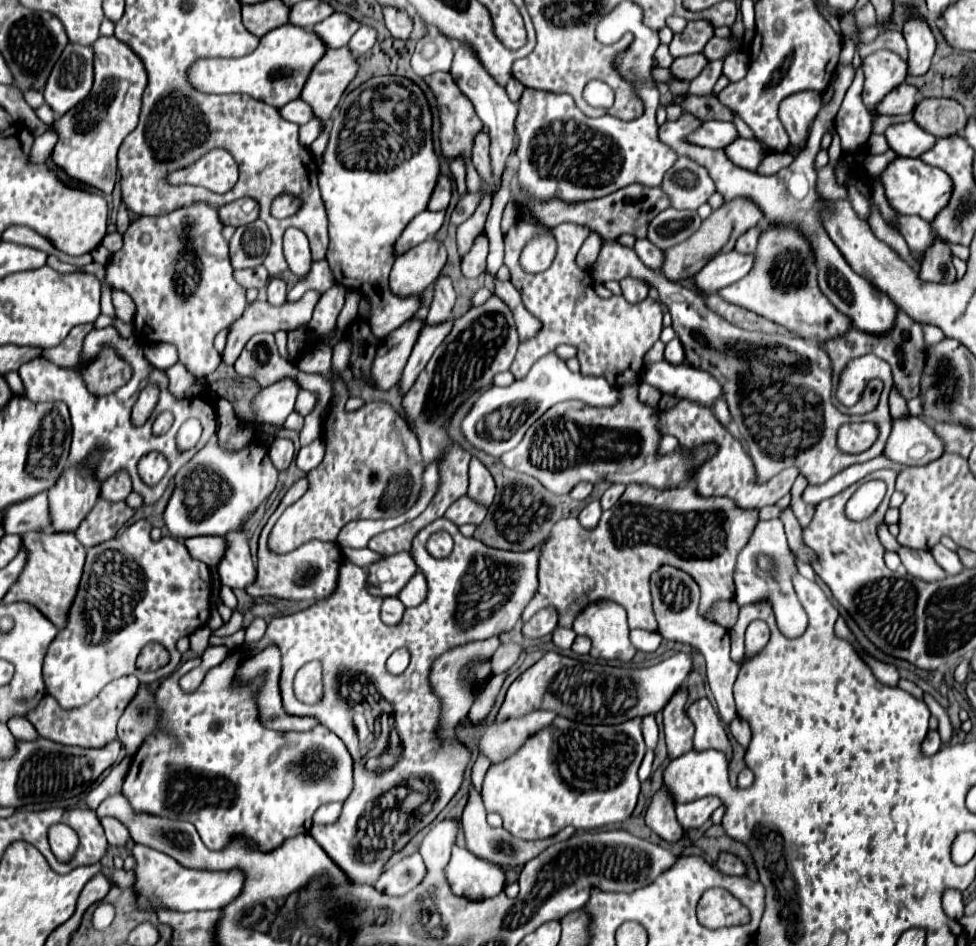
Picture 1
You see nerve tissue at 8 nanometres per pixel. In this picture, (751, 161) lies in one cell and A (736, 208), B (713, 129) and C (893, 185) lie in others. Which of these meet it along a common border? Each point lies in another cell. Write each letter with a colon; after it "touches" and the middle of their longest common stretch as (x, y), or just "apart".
A: apart
B: touches (731, 142)
C: apart

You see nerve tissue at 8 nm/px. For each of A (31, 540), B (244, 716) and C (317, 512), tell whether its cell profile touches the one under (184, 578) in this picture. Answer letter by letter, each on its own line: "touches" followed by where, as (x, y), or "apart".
A: touches (77, 592)
B: touches (167, 676)
C: apart

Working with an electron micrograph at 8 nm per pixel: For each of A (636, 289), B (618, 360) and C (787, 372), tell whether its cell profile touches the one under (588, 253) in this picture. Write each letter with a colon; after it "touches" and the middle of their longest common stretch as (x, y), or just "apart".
A: apart
B: touches (579, 251)
C: touches (597, 255)

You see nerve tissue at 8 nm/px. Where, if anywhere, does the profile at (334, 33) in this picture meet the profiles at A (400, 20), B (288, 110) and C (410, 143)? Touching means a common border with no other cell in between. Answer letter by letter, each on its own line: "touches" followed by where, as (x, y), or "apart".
A: apart
B: apart
C: apart

